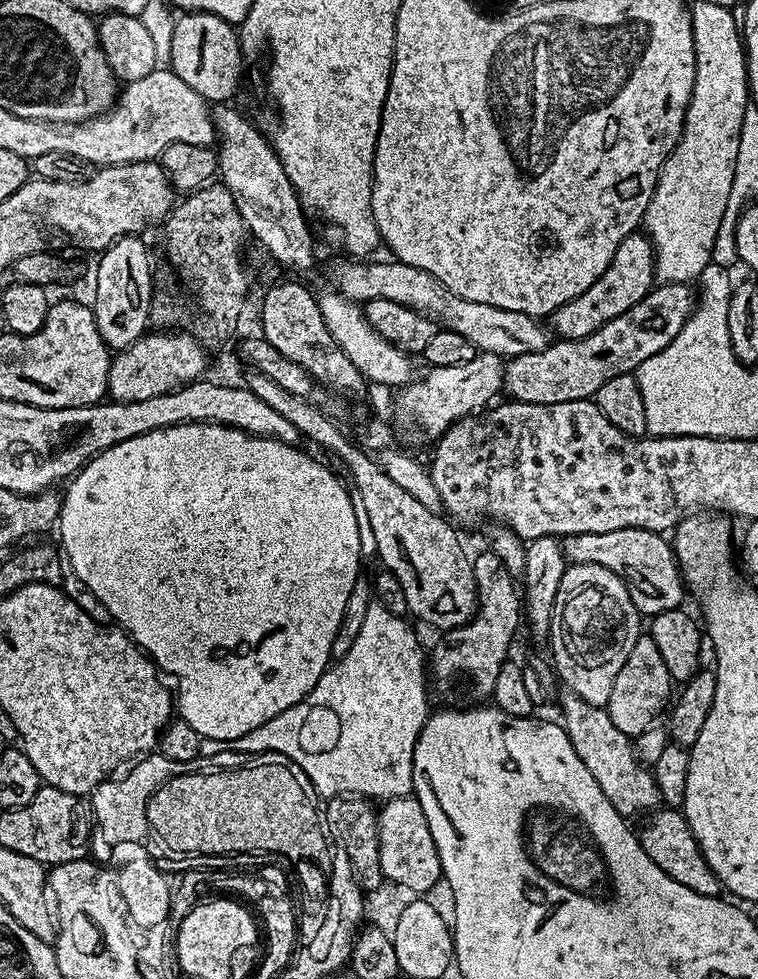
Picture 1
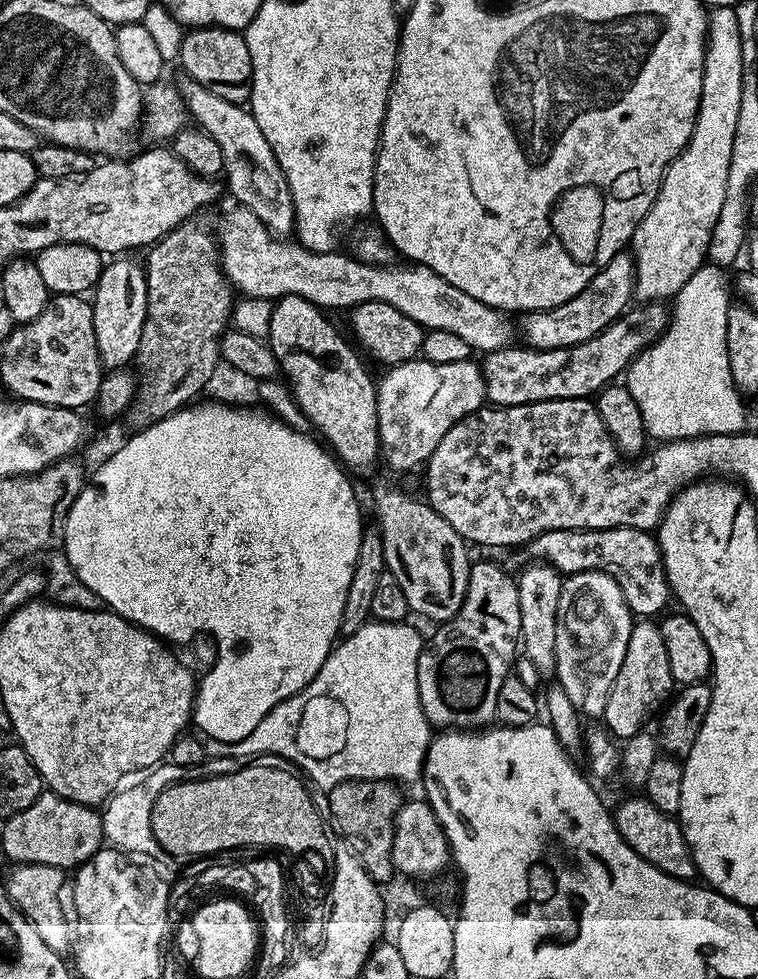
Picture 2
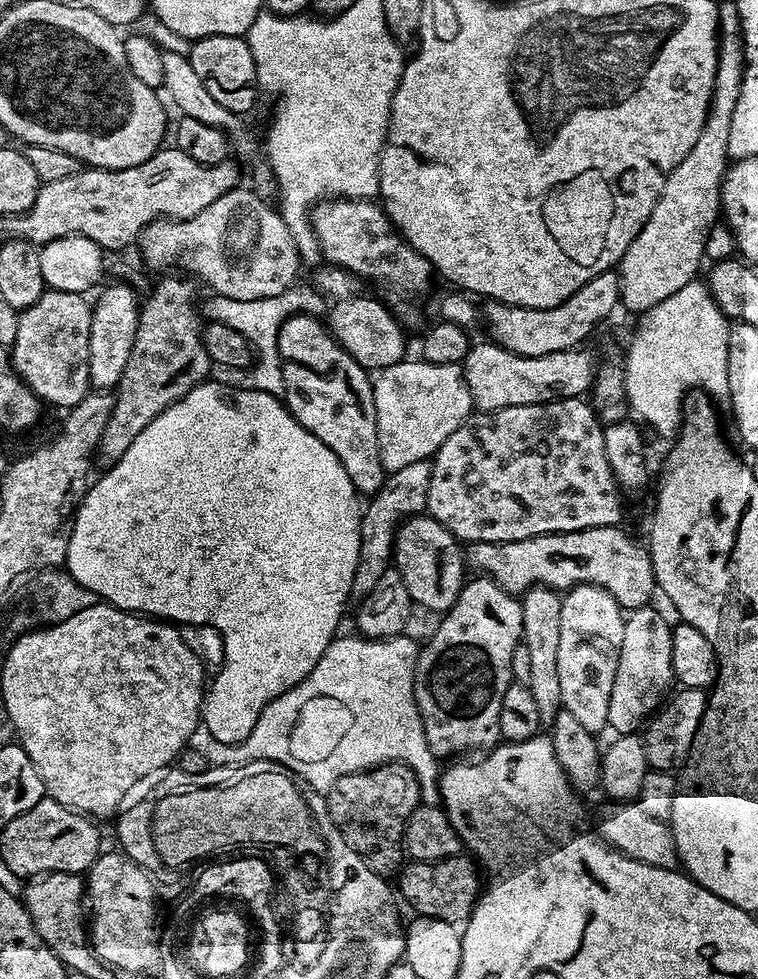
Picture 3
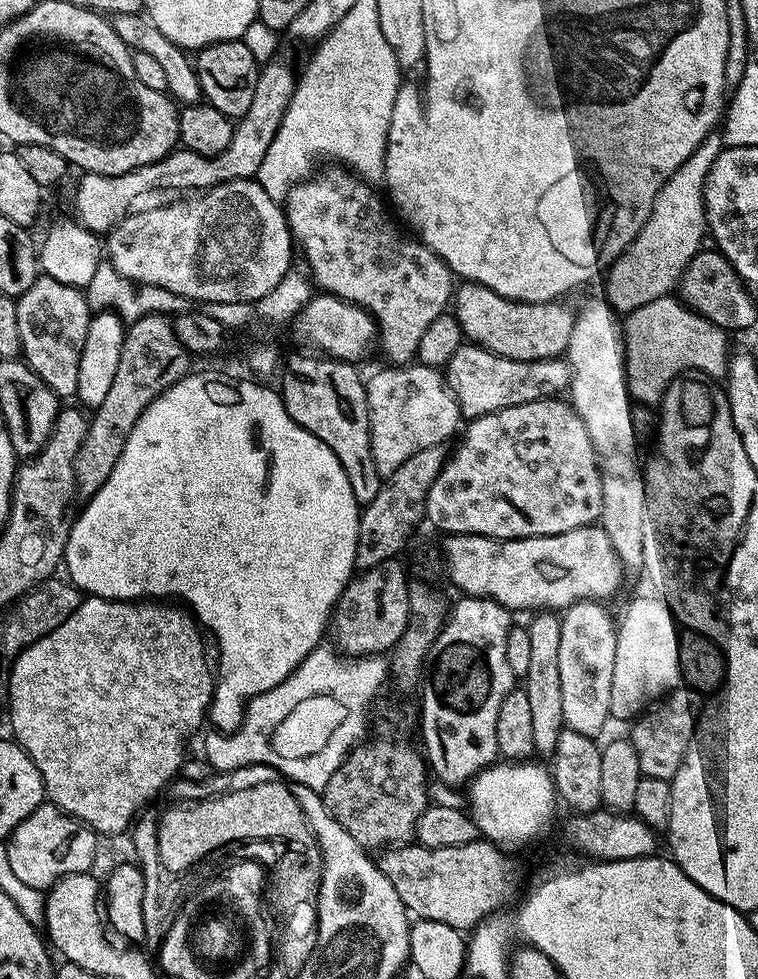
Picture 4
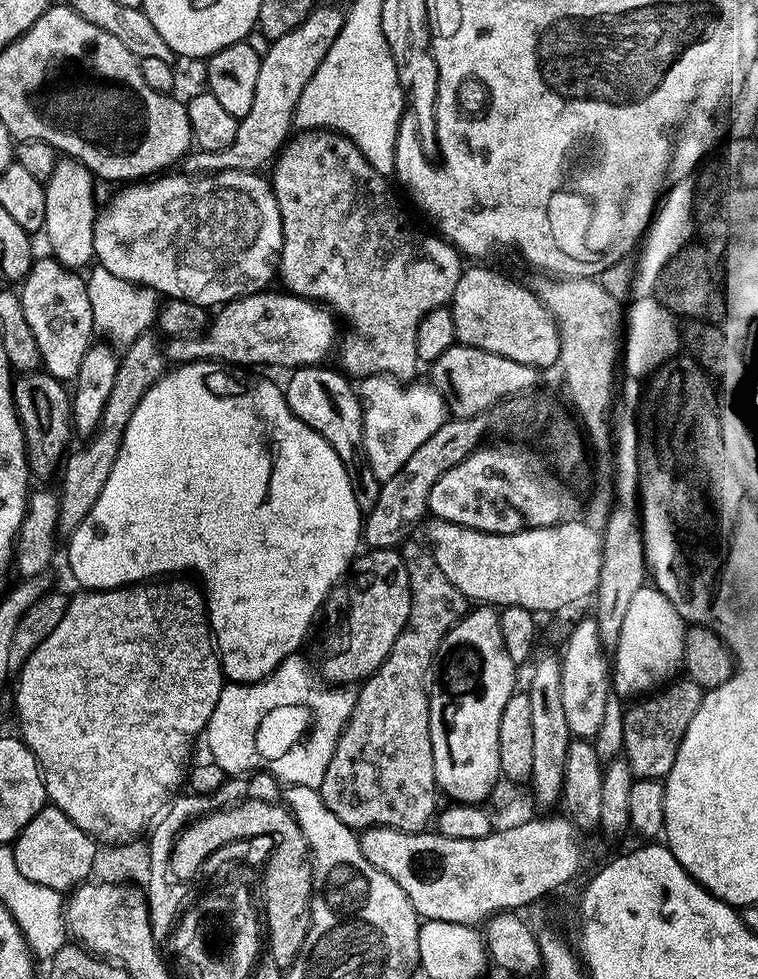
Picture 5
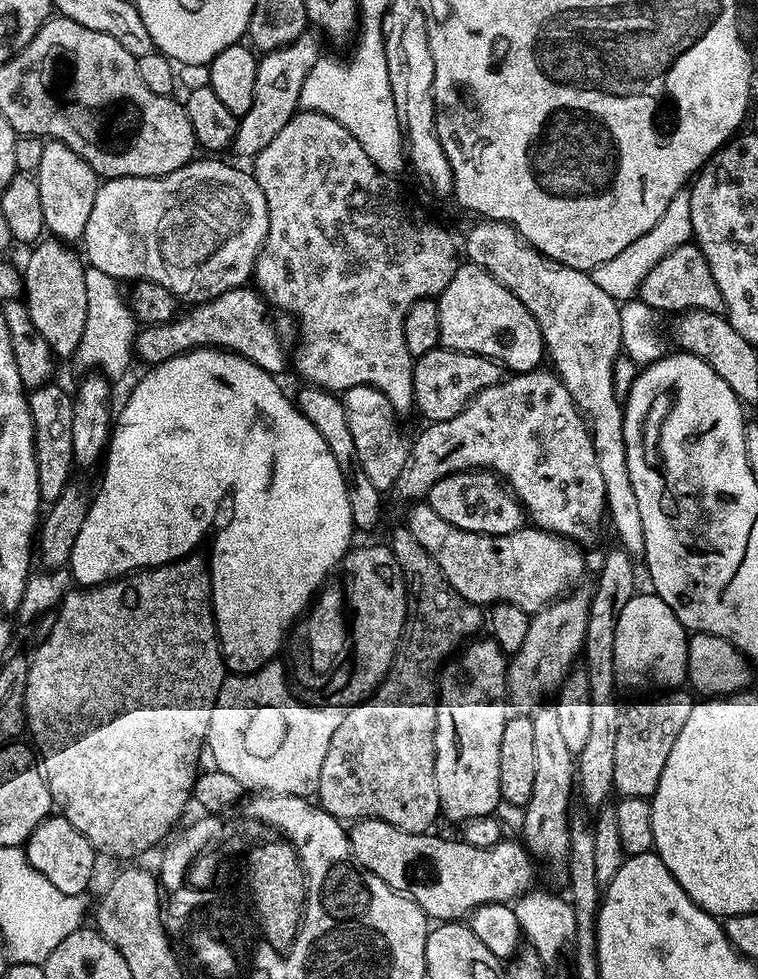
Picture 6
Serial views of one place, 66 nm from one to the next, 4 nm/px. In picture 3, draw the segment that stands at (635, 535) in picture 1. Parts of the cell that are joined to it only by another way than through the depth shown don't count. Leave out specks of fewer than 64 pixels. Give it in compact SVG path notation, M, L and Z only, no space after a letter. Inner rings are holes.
M620 526L587 528L518 542L468 544L466 564L513 594L523 594L537 586L567 590L575 584L598 584L620 603L621 609L643 608L653 603L652 595L658 592L654 566L647 547L622 529Z

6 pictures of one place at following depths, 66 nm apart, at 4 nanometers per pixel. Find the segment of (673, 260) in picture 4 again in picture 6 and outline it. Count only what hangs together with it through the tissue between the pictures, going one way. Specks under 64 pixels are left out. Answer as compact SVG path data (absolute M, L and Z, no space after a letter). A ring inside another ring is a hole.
M682 190L668 203L662 218L658 218L658 222L654 222L654 226L650 226L650 230L646 230L646 234L642 234L642 238L630 242L630 246L626 246L626 250L622 250L622 254L614 254L614 258L591 269L591 278L595 285L606 290L606 294L610 294L610 298L614 298L617 302L631 300L639 293L642 278L646 278L646 274L653 266L662 258L666 258L666 254L670 254L670 250L687 244L692 239L690 198L687 191Z

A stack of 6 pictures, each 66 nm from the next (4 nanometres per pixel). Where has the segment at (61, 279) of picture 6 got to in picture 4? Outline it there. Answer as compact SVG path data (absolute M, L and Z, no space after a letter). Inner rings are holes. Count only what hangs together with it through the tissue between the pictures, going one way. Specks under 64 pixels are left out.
M41 274L16 302L18 334L22 338L20 351L25 364L61 398L75 397L78 390L78 362L82 362L82 345L86 330L90 330L94 312L88 307L85 293Z

